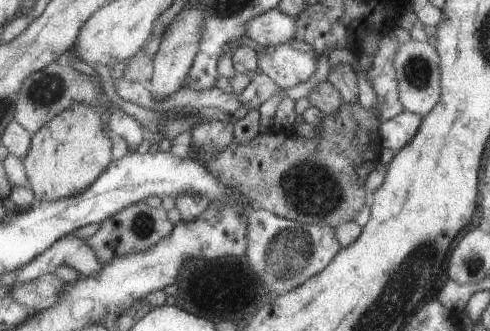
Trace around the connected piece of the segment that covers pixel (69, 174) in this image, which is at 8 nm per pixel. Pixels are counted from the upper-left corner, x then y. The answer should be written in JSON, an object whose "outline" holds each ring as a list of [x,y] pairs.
{"outline":[[[76,103],[31,134],[22,165],[36,203],[58,201],[82,193],[100,177],[113,160],[111,138],[104,128],[101,112],[92,109],[90,105]]]}

